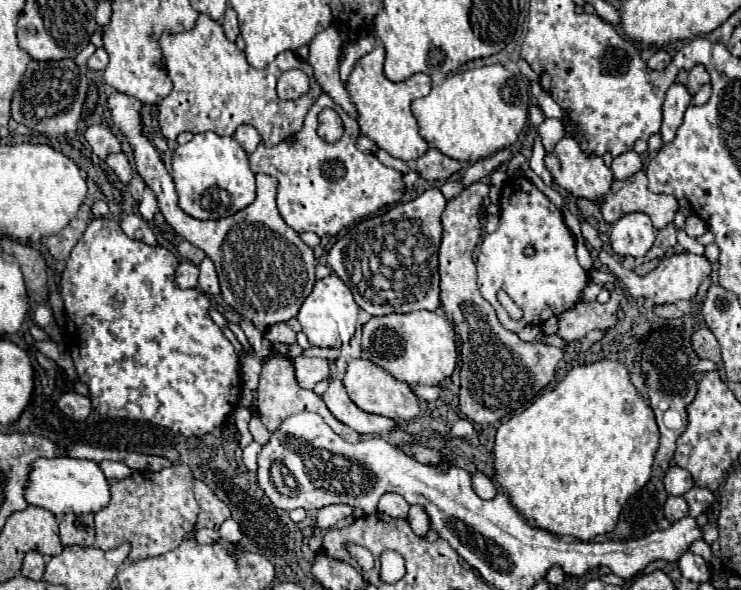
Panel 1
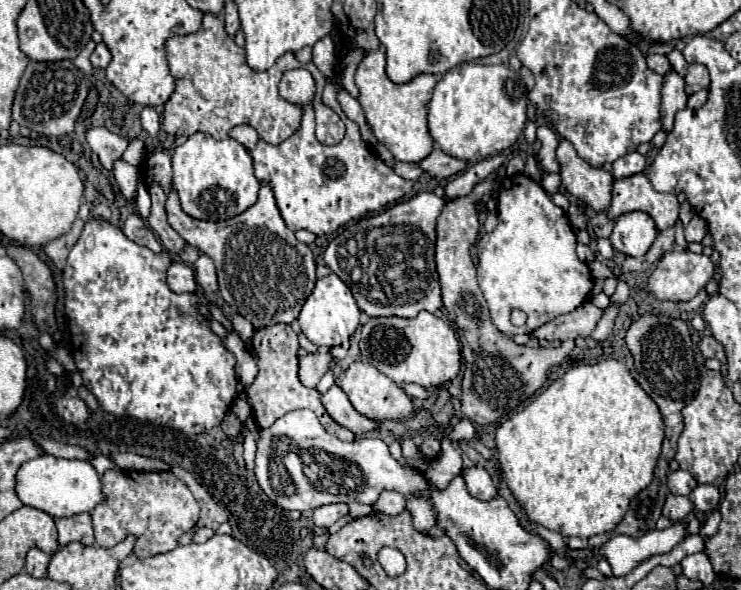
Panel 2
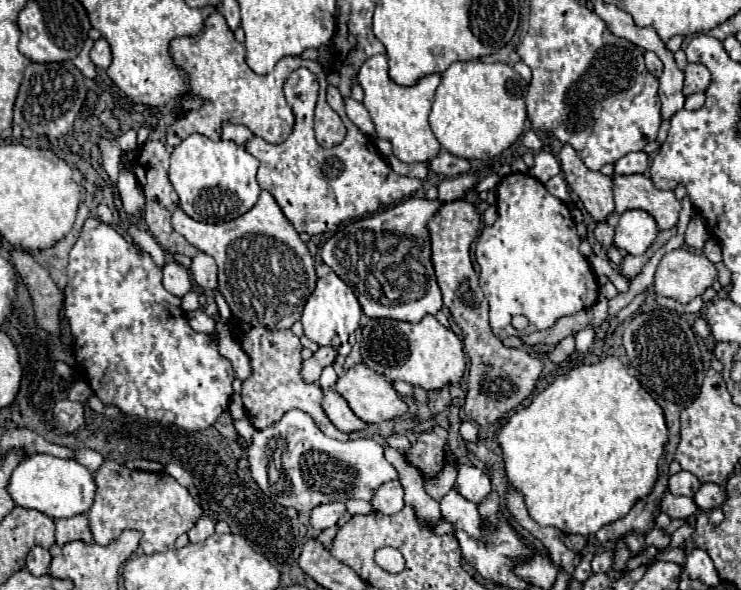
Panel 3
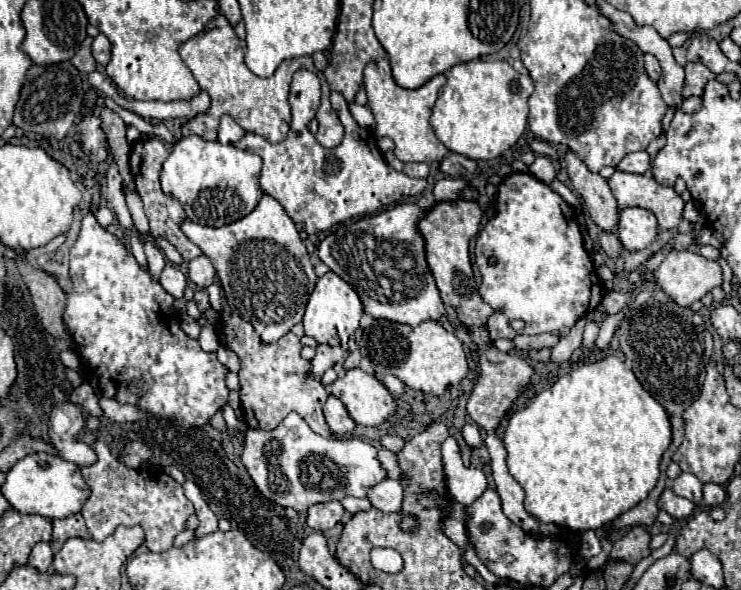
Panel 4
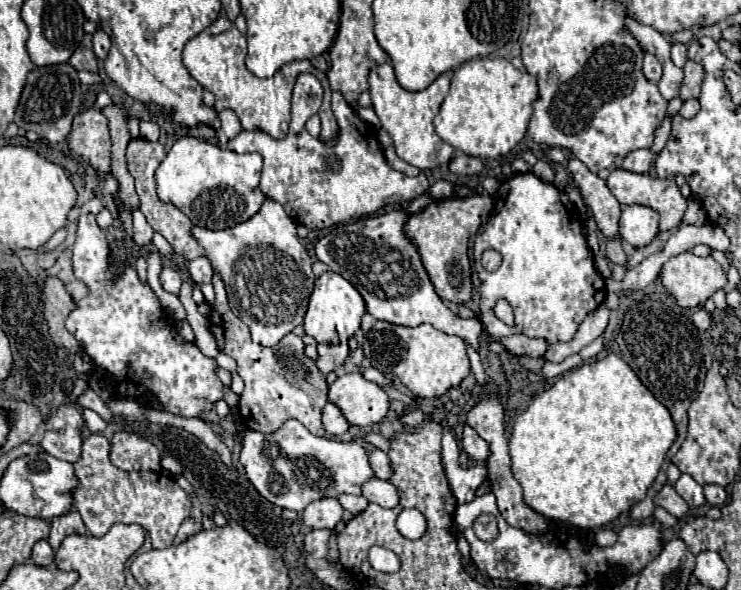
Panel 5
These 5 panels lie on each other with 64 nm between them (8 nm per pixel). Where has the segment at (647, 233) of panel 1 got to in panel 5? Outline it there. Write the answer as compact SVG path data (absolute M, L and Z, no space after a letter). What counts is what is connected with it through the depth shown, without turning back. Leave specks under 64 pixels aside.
M640 204L624 206L620 216L620 238L636 248L646 246L658 234L658 222L660 222L658 212L648 206Z

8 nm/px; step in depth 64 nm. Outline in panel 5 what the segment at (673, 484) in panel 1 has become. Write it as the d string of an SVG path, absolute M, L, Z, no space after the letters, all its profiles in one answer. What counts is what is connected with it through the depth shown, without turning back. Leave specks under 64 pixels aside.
M682 474L674 484L674 488L688 502L688 506L702 506L706 502L702 494L702 486L690 474Z

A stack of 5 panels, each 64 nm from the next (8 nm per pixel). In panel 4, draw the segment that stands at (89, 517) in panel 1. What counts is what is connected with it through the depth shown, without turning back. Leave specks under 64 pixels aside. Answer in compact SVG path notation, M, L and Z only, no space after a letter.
M72 514L72 516L68 516L68 518L54 520L52 526L54 526L54 532L52 532L52 542L50 542L50 544L52 544L56 550L60 550L62 544L64 544L68 538L72 538L72 536L90 538L90 532L88 532L88 528L86 528L86 524L84 524L82 514Z

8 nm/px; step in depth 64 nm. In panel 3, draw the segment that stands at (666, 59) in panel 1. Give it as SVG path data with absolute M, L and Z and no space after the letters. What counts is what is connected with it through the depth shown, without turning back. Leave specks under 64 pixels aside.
M646 52L644 58L646 58L646 70L648 70L652 76L660 78L660 74L662 74L662 62L660 62L660 58L658 58L654 52Z

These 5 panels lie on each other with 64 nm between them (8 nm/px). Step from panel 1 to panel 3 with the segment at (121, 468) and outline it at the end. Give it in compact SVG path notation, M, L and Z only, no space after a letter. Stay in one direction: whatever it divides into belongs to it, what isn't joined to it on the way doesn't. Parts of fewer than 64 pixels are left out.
M82 448L82 450L74 450L74 460L78 460L90 472L96 472L100 468L100 464L102 464L102 454L98 454L92 448Z

